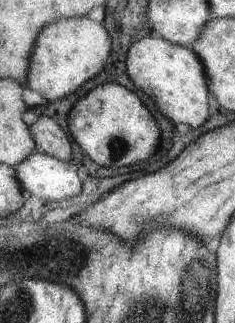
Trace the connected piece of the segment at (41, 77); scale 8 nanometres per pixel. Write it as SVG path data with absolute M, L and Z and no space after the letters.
M72 18L60 20L40 34L40 40L32 58L32 74L28 86L38 94L44 94L50 102L64 100L76 94L88 80L98 76L112 54L114 38L110 30L102 22L94 22L92 18Z

